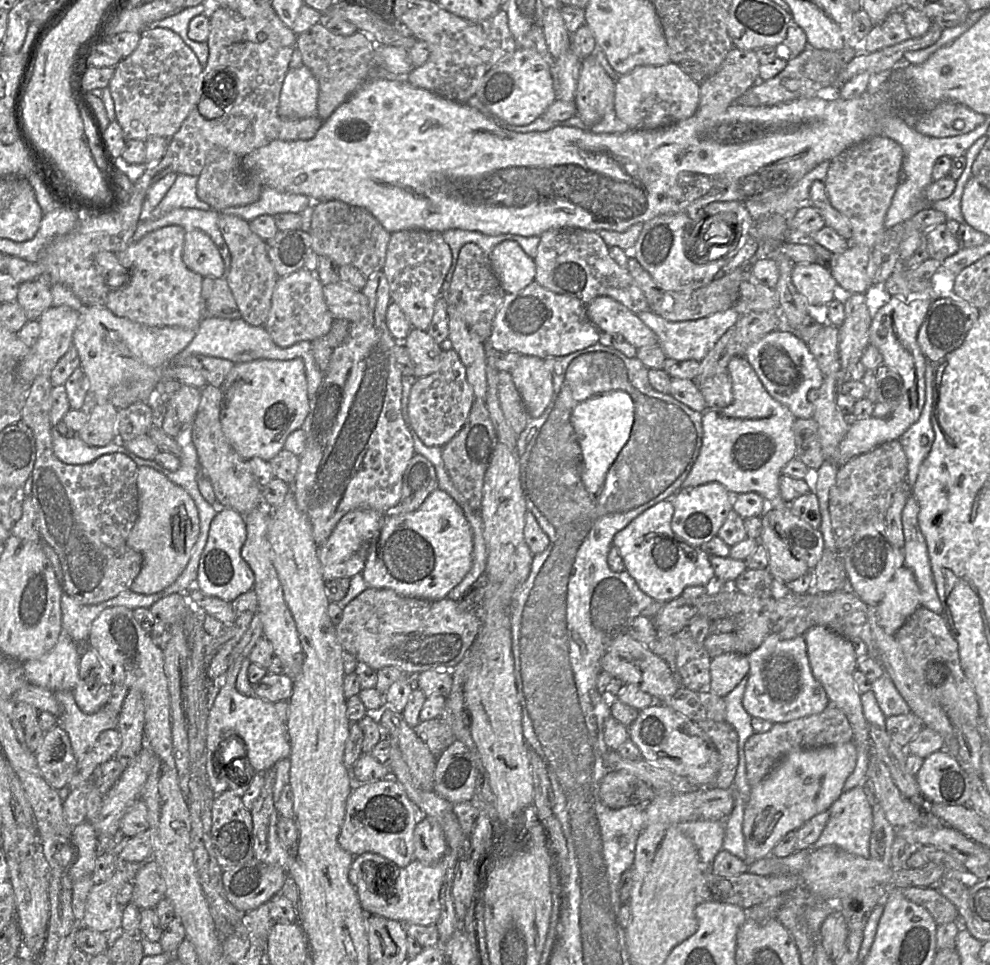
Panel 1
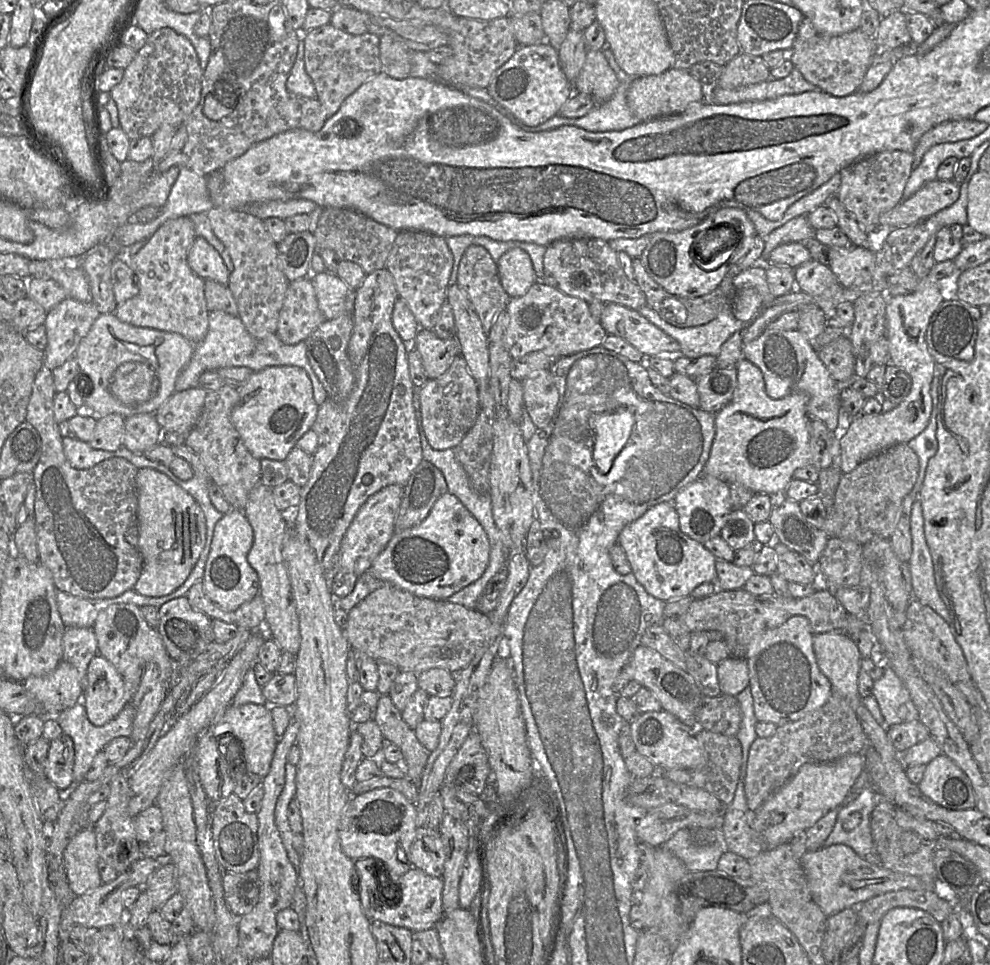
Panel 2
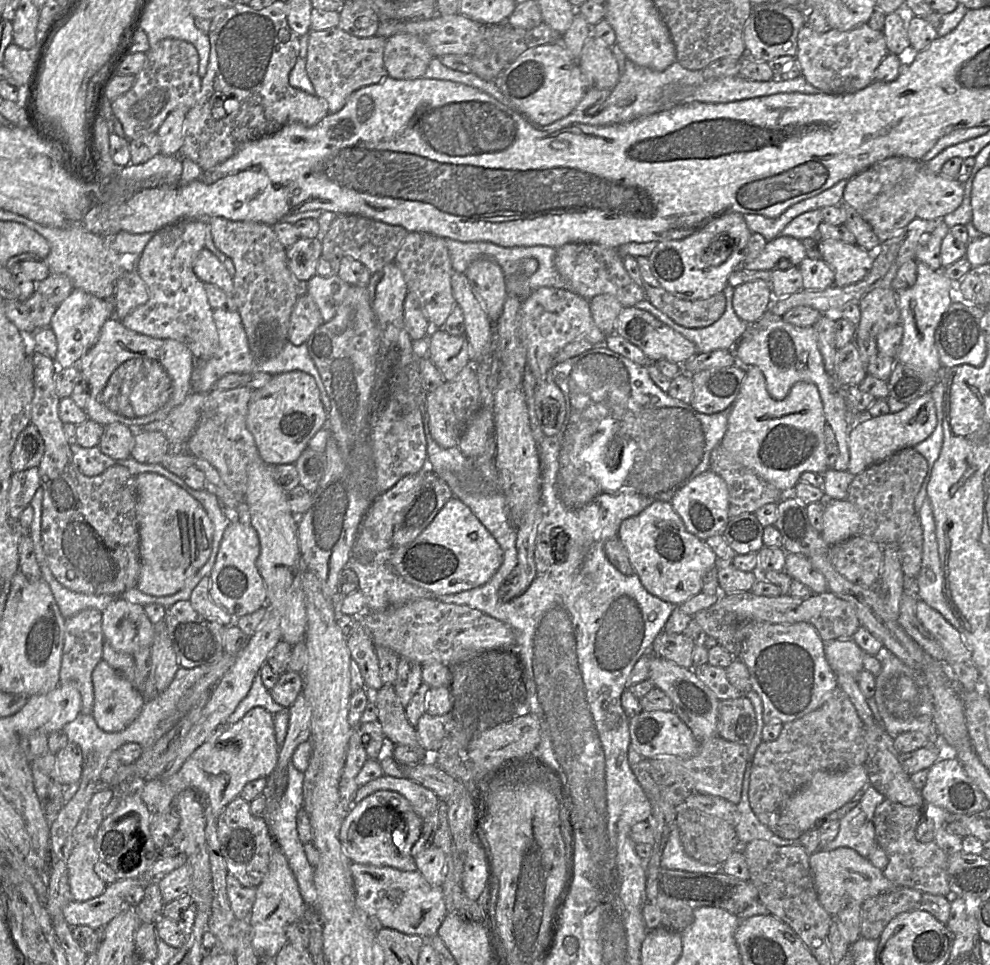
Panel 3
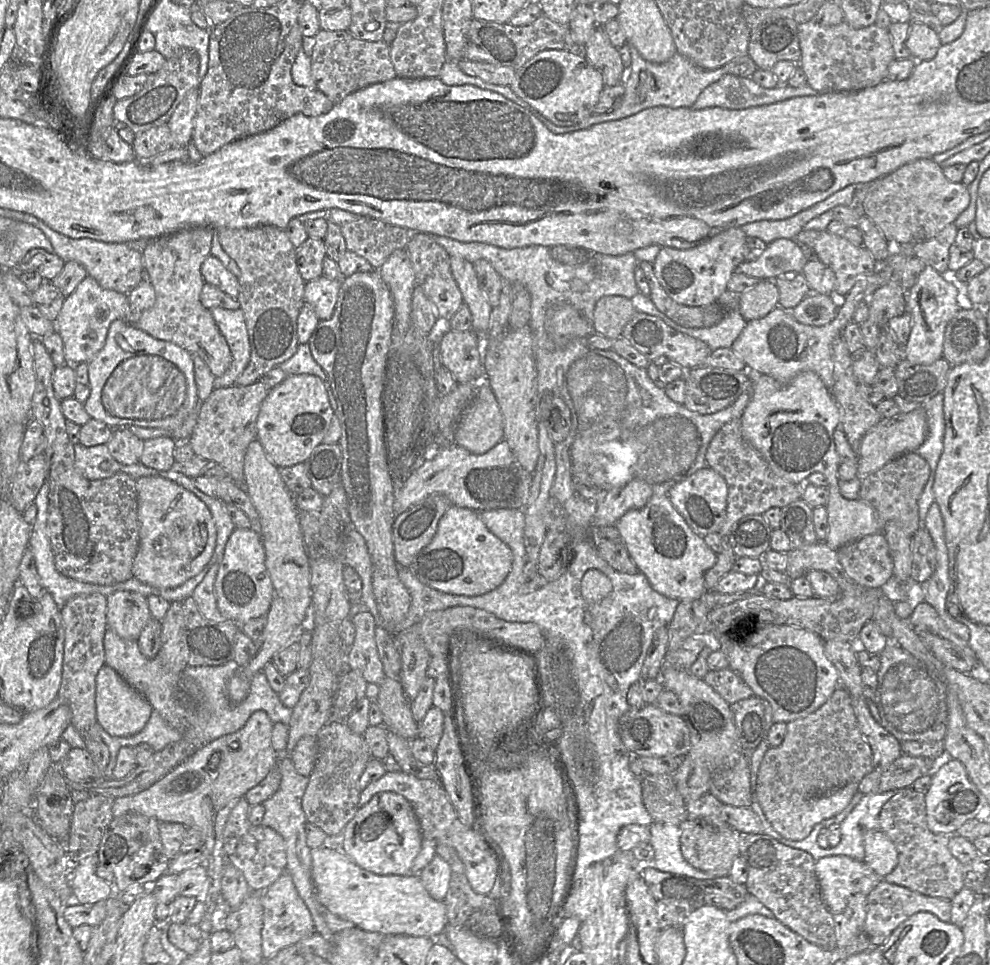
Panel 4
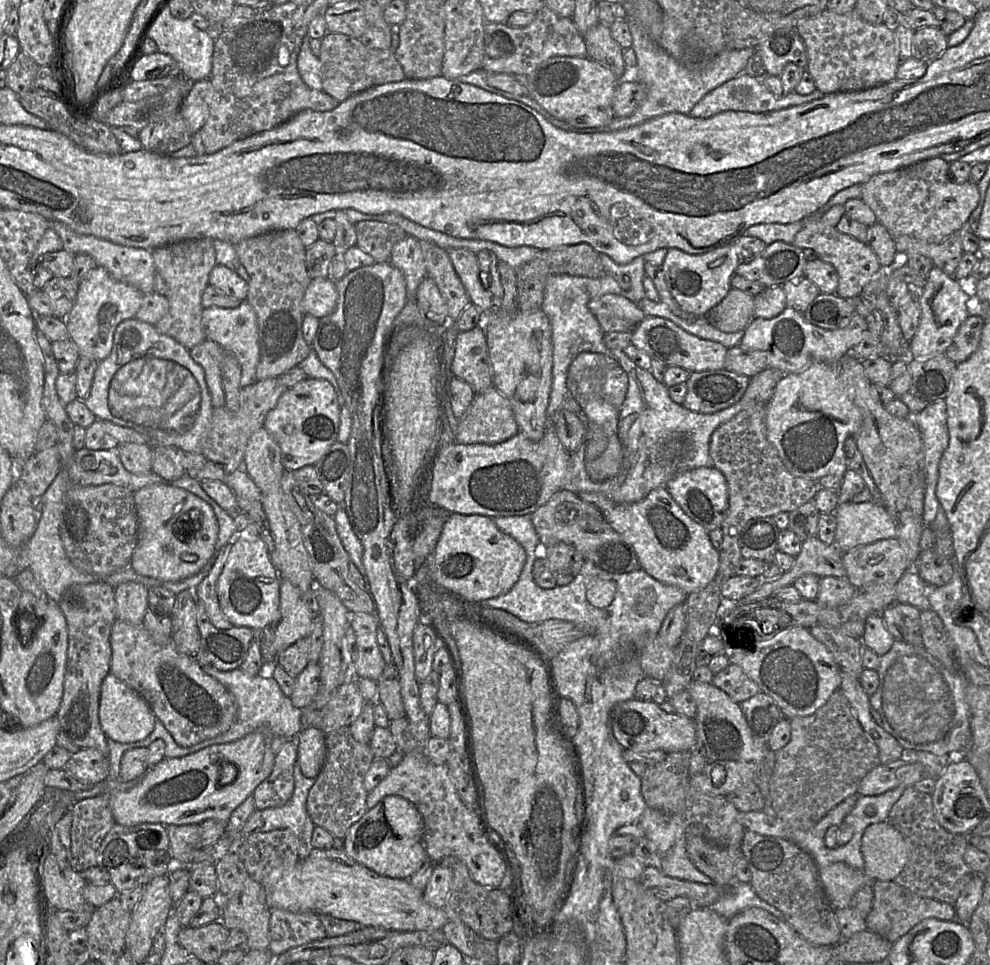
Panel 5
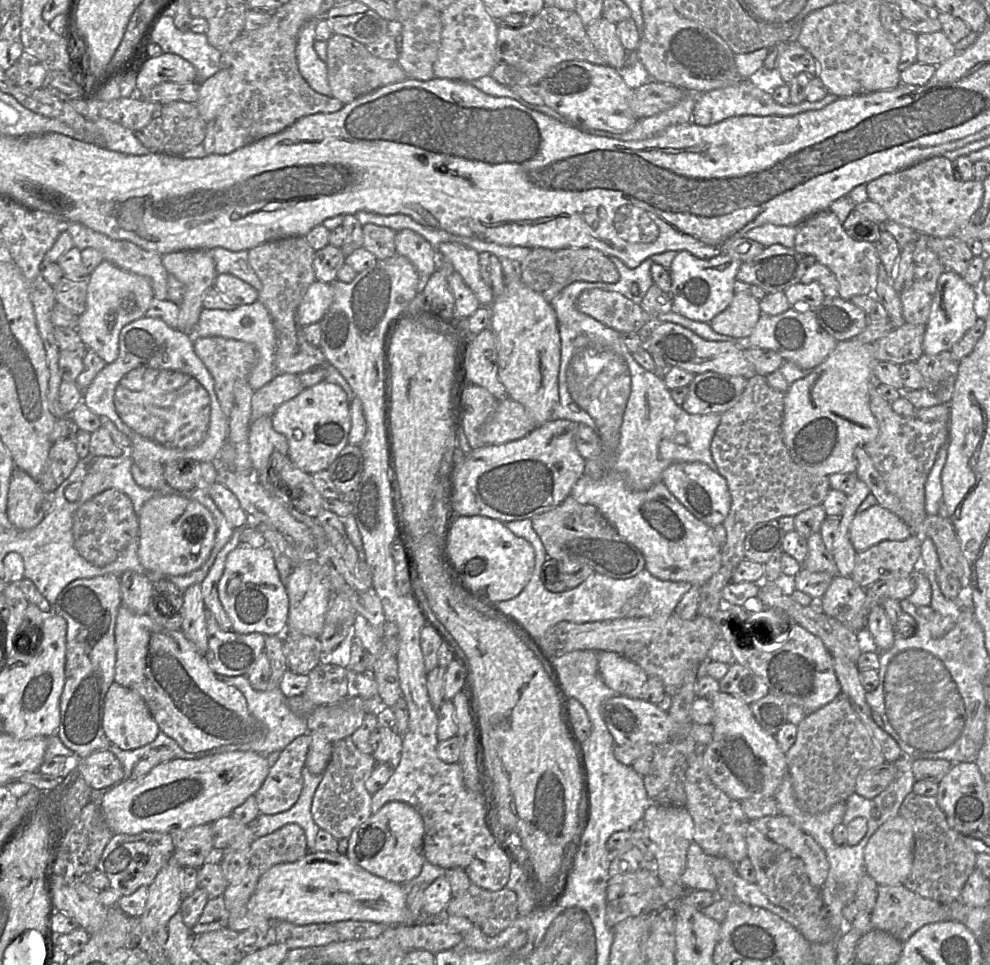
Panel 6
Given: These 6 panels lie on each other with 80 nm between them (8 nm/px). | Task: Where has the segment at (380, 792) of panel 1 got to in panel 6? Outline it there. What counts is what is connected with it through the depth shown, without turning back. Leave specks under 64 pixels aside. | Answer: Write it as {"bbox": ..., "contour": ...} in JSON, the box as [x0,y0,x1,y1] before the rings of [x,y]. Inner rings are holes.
{"bbox":[348,801,424,884],"contour":[[[401,801],[386,803],[379,811],[355,827],[348,838],[348,859],[366,871],[398,884],[405,884],[421,873],[424,855],[424,822],[409,804]]]}

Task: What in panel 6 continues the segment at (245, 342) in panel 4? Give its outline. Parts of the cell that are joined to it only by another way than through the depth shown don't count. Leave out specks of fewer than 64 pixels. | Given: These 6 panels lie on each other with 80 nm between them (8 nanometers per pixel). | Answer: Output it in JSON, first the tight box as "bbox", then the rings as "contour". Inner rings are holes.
{"bbox":[193,301,279,390],"contour":[[[259,301],[235,307],[232,310],[201,310],[199,321],[193,330],[194,337],[222,337],[246,342],[252,345],[258,361],[251,370],[247,382],[253,390],[258,390],[279,375],[275,365],[276,335],[271,316],[266,307]]]}

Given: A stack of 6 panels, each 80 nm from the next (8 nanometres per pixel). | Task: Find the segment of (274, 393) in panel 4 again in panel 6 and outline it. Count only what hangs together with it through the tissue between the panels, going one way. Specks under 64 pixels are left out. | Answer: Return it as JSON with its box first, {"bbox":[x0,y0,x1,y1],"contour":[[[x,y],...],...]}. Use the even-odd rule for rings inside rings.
{"bbox":[271,380,351,474],"contour":[[[325,380],[311,387],[304,388],[297,396],[278,407],[271,415],[275,431],[284,435],[288,442],[288,457],[301,470],[314,474],[326,470],[346,447],[351,428],[351,412],[346,392],[334,383]]]}

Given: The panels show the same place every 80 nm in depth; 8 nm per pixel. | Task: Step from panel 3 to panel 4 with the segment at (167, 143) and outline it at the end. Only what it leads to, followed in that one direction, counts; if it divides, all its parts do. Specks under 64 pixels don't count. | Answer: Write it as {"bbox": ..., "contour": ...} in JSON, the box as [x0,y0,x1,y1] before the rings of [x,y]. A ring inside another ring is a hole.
{"bbox":[167,88,199,146],"contour":[[[194,88],[175,108],[170,119],[167,121],[173,137],[174,146],[186,146],[192,140],[198,97],[199,89]]]}

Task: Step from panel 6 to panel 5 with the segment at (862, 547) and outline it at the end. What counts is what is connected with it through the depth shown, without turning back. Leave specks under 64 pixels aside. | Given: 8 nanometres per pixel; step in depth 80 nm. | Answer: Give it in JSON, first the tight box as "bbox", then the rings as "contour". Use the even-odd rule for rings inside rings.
{"bbox":[834,502,897,552],"contour":[[[842,502],[834,516],[837,522],[834,545],[841,552],[897,535],[895,521],[880,502]]]}

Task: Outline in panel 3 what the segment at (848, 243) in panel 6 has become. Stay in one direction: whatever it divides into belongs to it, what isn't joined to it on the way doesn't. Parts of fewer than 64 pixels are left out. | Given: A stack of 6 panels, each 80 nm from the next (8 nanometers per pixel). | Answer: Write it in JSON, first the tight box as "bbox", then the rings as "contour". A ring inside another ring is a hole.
{"bbox":[819,239,874,287],"contour":[[[819,239],[822,259],[834,272],[834,284],[845,287],[862,280],[871,270],[874,253],[856,244],[834,239]]]}

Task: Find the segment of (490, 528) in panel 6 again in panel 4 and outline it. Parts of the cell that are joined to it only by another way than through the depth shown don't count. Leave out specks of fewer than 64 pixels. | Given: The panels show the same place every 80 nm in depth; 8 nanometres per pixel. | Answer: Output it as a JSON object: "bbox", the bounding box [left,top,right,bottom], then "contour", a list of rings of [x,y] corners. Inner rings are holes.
{"bbox":[408,505,511,596],"contour":[[[450,505],[437,532],[408,567],[423,584],[442,592],[478,596],[500,586],[511,571],[511,549],[488,530],[477,512]]]}

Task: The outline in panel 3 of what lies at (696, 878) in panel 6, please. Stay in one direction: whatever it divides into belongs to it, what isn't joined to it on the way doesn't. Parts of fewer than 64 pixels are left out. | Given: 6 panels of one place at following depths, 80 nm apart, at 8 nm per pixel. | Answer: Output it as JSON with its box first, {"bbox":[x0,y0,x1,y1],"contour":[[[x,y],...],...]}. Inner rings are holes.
{"bbox":[660,823,722,874],"contour":[[[675,823],[670,827],[667,842],[662,850],[660,867],[668,870],[712,874],[720,872],[722,865],[707,865],[689,857],[684,851]]]}

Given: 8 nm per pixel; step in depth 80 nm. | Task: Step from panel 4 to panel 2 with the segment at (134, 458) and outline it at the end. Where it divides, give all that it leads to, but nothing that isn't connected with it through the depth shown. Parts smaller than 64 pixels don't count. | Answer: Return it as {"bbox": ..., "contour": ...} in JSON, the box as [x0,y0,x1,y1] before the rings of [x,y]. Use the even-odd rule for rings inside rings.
{"bbox":[88,413,125,451],"contour":[[[111,413],[96,420],[94,436],[88,443],[94,449],[116,451],[123,446],[125,435],[124,417]]]}

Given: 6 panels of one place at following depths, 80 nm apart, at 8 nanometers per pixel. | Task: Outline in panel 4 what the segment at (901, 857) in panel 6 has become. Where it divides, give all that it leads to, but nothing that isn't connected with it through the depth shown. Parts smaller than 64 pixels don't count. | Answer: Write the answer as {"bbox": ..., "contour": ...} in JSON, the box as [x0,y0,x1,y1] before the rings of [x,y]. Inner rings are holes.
{"bbox":[863,829,898,878],"contour":[[[880,829],[863,833],[864,862],[881,878],[890,874],[898,864],[898,853],[893,842]]]}

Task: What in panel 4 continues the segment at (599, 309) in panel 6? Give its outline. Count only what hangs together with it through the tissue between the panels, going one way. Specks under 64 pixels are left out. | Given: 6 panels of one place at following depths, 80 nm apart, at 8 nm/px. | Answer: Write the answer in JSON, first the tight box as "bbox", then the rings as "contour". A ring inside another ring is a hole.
{"bbox":[593,295,637,339],"contour":[[[619,295],[604,296],[595,304],[593,328],[596,334],[600,334],[610,339],[620,338],[622,337],[624,327],[636,313],[637,310],[630,299]]]}

